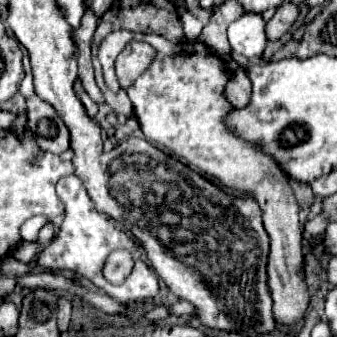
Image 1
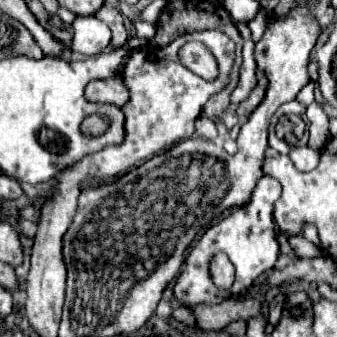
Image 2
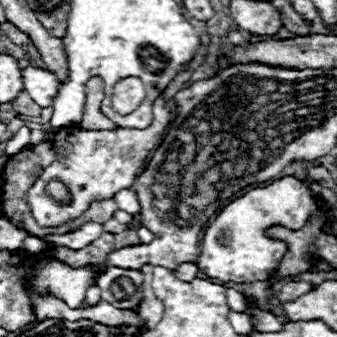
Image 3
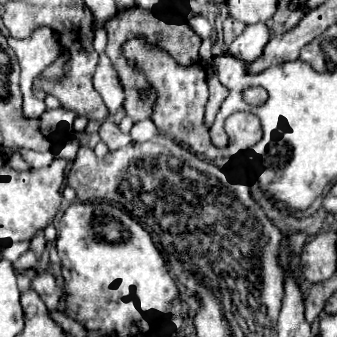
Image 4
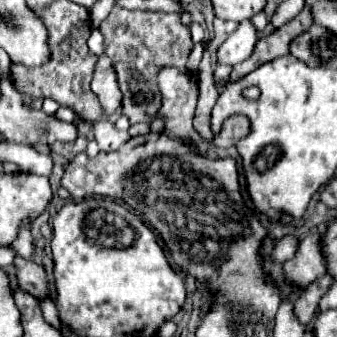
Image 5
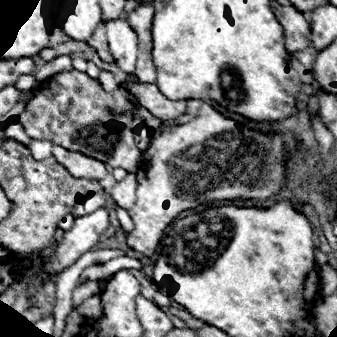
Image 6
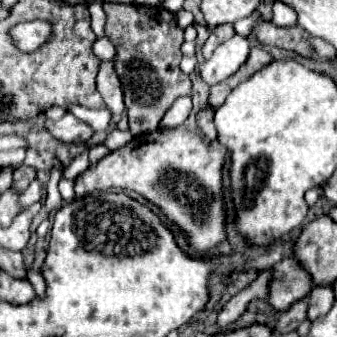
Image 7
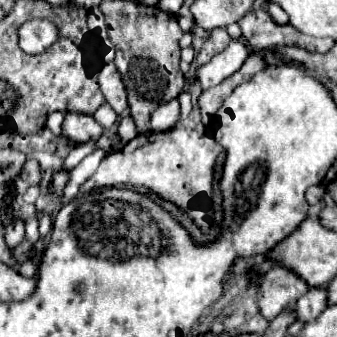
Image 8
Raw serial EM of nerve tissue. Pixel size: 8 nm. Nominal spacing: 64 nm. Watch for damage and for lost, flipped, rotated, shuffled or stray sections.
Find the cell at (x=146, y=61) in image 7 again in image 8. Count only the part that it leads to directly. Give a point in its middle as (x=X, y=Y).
(x=147, y=39)

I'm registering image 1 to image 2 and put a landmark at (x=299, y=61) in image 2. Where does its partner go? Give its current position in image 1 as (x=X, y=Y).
(x=37, y=61)

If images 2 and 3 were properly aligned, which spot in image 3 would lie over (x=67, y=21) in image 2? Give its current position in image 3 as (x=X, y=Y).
(x=26, y=61)

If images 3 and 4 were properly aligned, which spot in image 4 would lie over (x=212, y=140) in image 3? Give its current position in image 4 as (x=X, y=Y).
(x=203, y=213)

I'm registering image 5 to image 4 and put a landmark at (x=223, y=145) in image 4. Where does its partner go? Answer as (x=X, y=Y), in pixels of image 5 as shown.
(x=218, y=142)

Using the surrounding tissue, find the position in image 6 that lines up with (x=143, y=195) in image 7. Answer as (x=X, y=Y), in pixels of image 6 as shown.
(x=190, y=198)

